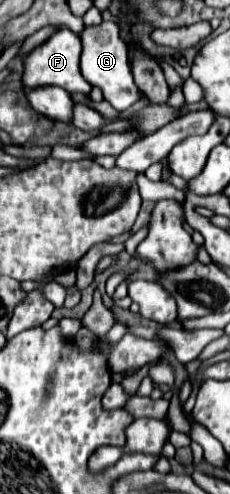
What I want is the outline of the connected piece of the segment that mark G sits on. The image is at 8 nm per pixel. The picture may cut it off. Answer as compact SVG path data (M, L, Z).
M103 20L99 26L85 26L85 32L81 34L83 42L83 54L81 54L81 74L91 84L101 88L103 98L119 112L131 108L135 102L141 100L141 90L135 86L131 66L129 66L129 54L127 44L119 36L119 26L113 20Z

